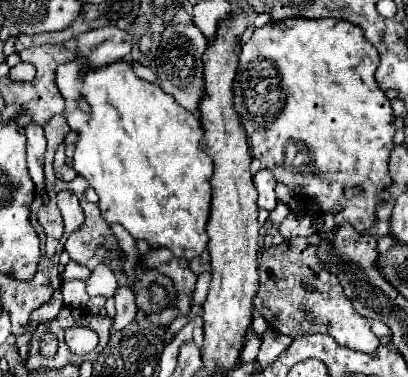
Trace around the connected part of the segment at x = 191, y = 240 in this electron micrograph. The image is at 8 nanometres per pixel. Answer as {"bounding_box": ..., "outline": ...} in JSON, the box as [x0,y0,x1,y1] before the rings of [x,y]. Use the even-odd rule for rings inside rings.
{"bounding_box":[55,58,213,260],"outline":[[[83,58],[61,64],[55,72],[55,82],[65,98],[65,120],[77,132],[77,150],[73,168],[99,194],[99,208],[103,218],[121,224],[135,240],[147,240],[151,248],[169,248],[177,258],[193,260],[207,248],[205,224],[211,204],[211,176],[213,160],[199,146],[203,128],[193,112],[187,112],[157,84],[137,78],[129,60],[111,62],[99,68],[87,68]],[[79,96],[89,104],[89,112],[79,106]]]}

